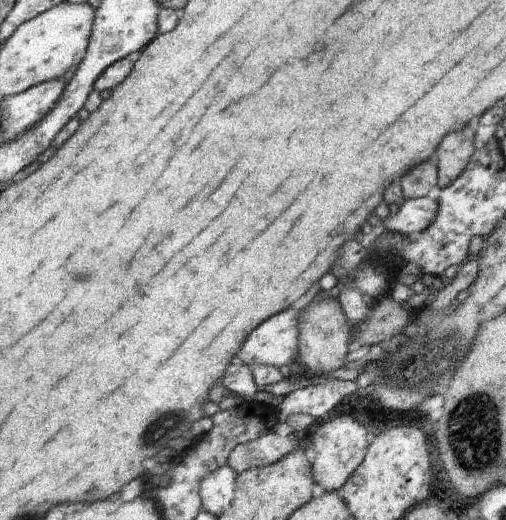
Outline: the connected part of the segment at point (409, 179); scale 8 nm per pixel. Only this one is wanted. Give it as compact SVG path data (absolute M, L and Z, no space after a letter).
M421 162L413 170L399 180L399 188L405 199L418 199L425 197L425 194L436 184L435 162Z

